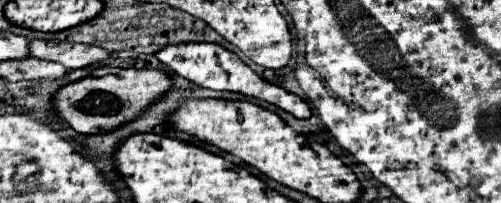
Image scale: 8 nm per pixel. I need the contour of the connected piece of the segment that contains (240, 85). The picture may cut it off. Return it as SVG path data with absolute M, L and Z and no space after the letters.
M181 43L181 45L169 45L169 47L163 47L155 53L155 57L165 65L169 67L171 71L175 71L177 75L193 81L195 85L199 87L207 87L207 89L215 89L215 91L233 91L233 93L241 93L241 95L249 95L249 97L255 97L255 99L261 99L261 101L267 101L271 105L277 105L281 109L285 109L287 113L291 113L293 117L299 117L299 119L307 119L311 115L311 109L309 105L293 95L293 93L287 93L283 87L275 85L275 83L269 83L265 79L261 79L251 67L247 67L235 53L223 49L221 45L217 43Z

